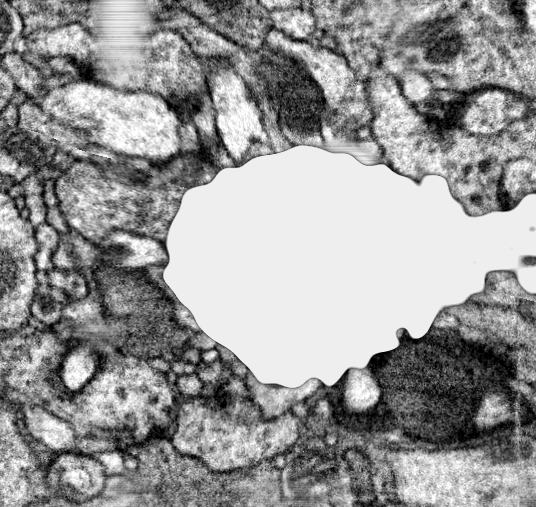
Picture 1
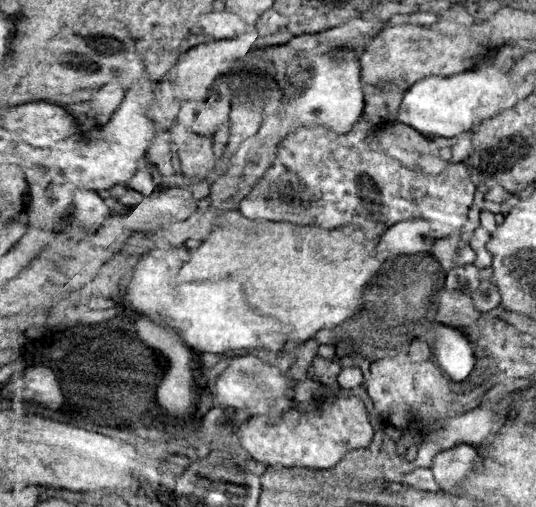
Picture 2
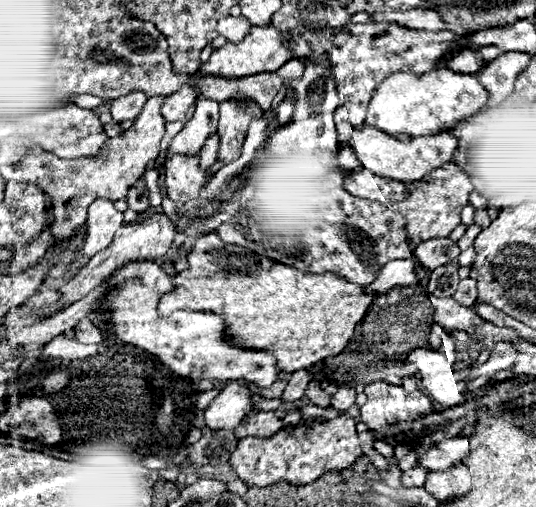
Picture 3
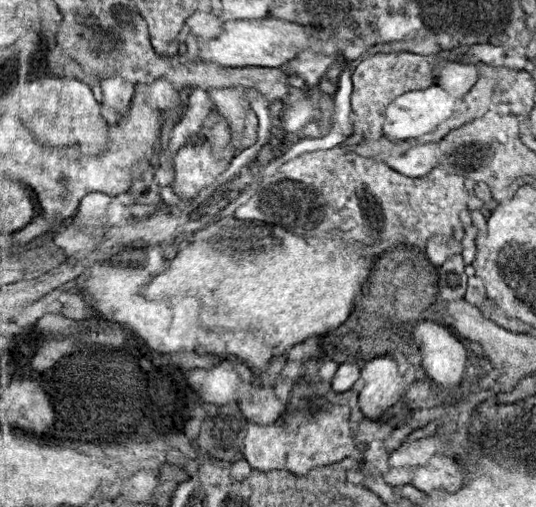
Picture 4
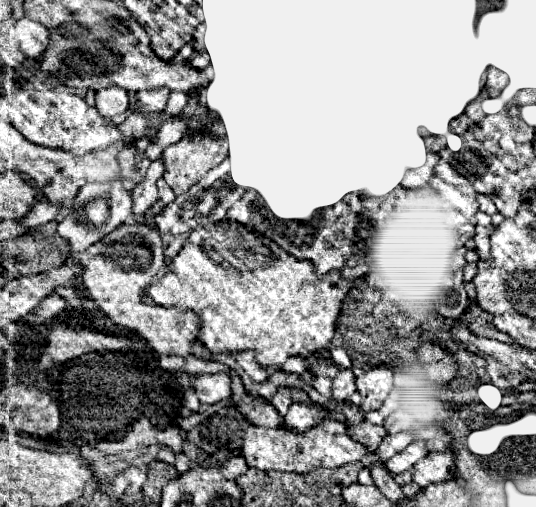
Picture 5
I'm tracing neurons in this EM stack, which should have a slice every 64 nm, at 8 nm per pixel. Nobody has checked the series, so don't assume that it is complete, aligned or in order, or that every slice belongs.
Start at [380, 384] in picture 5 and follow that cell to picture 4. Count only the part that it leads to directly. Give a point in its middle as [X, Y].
[382, 382]

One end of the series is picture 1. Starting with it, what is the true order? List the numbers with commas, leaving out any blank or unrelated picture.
1, 2, 3, 4, 5

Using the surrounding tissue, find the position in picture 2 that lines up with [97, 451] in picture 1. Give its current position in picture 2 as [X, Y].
[440, 443]

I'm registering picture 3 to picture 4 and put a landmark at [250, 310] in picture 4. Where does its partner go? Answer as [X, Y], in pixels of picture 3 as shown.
[254, 340]

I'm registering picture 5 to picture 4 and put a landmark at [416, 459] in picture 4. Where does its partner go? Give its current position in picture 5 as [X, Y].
[421, 458]

